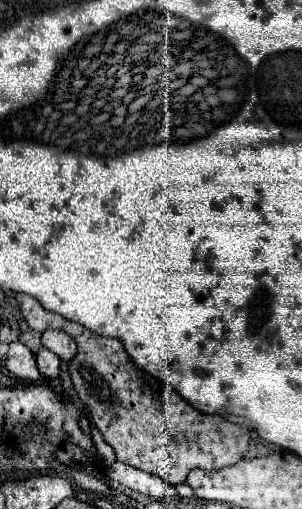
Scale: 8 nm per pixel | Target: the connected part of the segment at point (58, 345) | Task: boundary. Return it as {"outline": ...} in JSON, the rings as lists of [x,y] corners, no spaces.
{"outline":[[[46,329],[42,333],[42,345],[46,349],[50,349],[52,353],[56,353],[62,361],[70,361],[76,355],[76,341],[70,335],[66,335],[64,331]]]}

